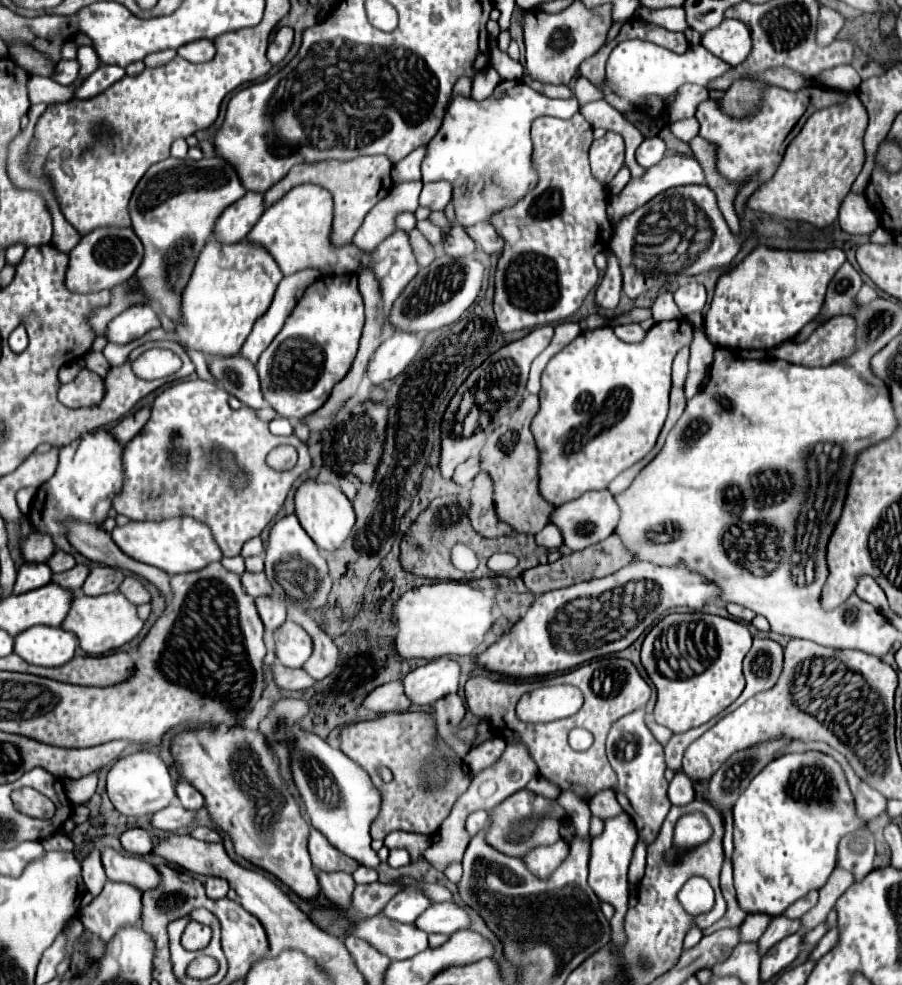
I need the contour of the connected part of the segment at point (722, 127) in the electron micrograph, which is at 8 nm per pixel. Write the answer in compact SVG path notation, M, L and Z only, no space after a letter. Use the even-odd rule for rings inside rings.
M809 85L795 93L781 89L781 87L769 87L765 91L761 113L757 113L757 117L751 117L749 121L733 121L731 117L723 115L719 105L711 99L703 101L697 107L695 117L701 123L699 135L717 143L717 147L719 147L717 169L721 171L721 175L731 181L739 181L739 179L745 179L747 175L753 175L753 181L749 181L737 195L737 213L743 211L745 199L759 185L762 185L763 181L768 181L774 175L787 145L801 131L809 113L813 113L815 109L823 109L823 105L833 105L837 101L841 101L841 93L823 89L819 85Z

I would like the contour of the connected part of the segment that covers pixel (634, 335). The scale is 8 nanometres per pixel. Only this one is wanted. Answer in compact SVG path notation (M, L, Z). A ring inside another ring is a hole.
M633 323L633 325L619 325L615 327L615 335L627 343L637 343L645 337L645 330L642 329L641 325Z

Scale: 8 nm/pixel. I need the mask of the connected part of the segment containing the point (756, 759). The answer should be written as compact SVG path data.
M781 737L781 739L769 739L769 741L763 741L763 743L757 743L757 745L753 745L753 747L743 749L743 751L733 753L733 755L713 773L711 783L707 783L705 779L699 781L699 779L693 779L693 777L691 777L691 781L693 781L695 791L697 791L699 795L703 795L703 797L709 797L709 785L711 785L713 801L709 801L709 803L715 805L717 809L719 809L721 805L733 807L733 803L737 801L737 797L743 793L743 789L751 783L751 779L753 779L759 771L763 771L763 769L767 767L769 761L773 761L773 759L785 755L785 753L809 751L809 749L817 749L817 747L819 747L819 749L825 749L825 747L829 747L829 745L827 745L827 743L821 743L821 741L797 741L797 739L785 739L785 737Z

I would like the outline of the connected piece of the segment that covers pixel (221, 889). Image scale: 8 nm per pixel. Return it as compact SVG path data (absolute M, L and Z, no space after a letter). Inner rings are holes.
M207 877L205 889L207 889L207 895L209 895L211 899L221 899L221 897L227 895L229 883L227 883L225 879L221 879L221 877Z

